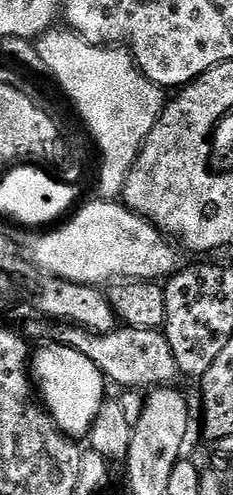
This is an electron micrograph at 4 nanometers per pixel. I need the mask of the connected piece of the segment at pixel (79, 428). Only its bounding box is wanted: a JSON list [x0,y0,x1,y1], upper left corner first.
[31,345,107,440]

